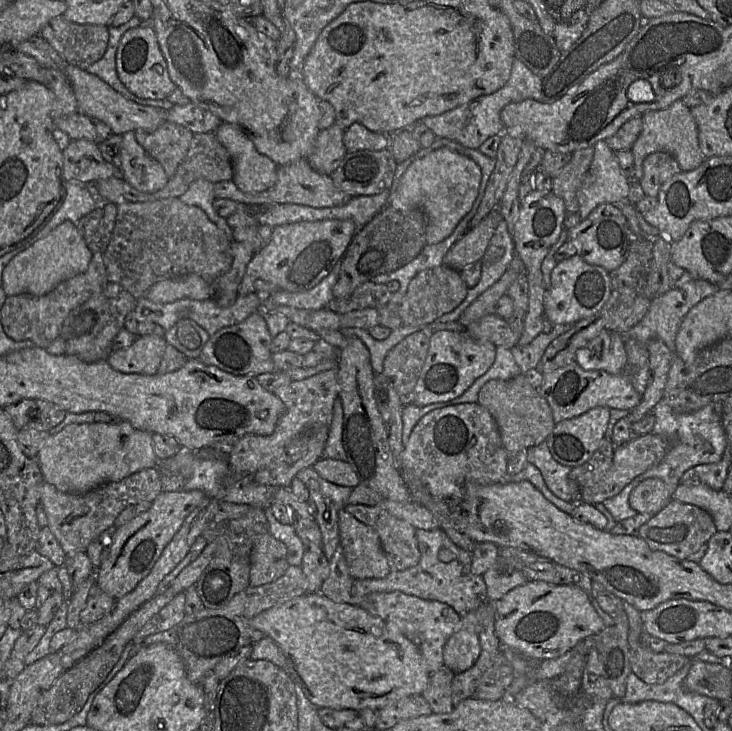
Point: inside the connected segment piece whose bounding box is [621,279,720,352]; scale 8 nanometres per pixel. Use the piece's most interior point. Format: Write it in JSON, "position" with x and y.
{"position":[662,321]}

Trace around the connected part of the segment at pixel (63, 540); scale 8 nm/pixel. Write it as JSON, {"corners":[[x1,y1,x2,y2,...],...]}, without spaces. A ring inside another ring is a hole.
{"corners":[[142,469,118,482,109,482,86,493,65,493,50,483,43,482,40,503,43,504,48,527,60,543,66,556,86,552,88,545,114,525,119,513,127,506,141,501,153,502,162,492,159,469]]}

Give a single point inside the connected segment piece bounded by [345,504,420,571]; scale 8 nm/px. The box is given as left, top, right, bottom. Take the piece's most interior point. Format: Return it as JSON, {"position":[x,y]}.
{"position":[398,539]}

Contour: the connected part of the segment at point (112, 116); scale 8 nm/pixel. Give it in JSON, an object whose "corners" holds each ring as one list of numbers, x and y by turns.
{"corners":[[68,64,64,70,74,96,77,101,78,111,90,117,95,122,101,121,107,124,116,135,123,135,129,131,142,129,146,132,156,130,162,123,167,121,167,110,141,105,131,99,127,99,114,90,98,76]]}

